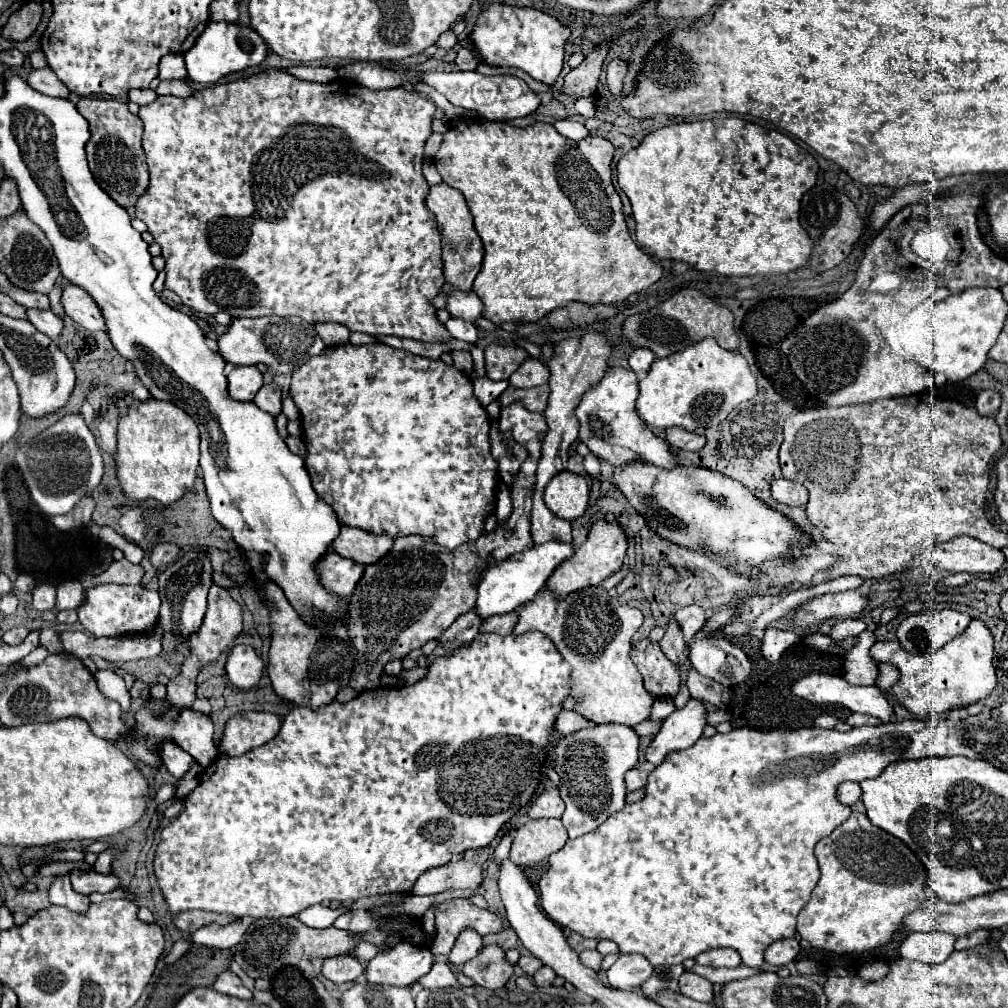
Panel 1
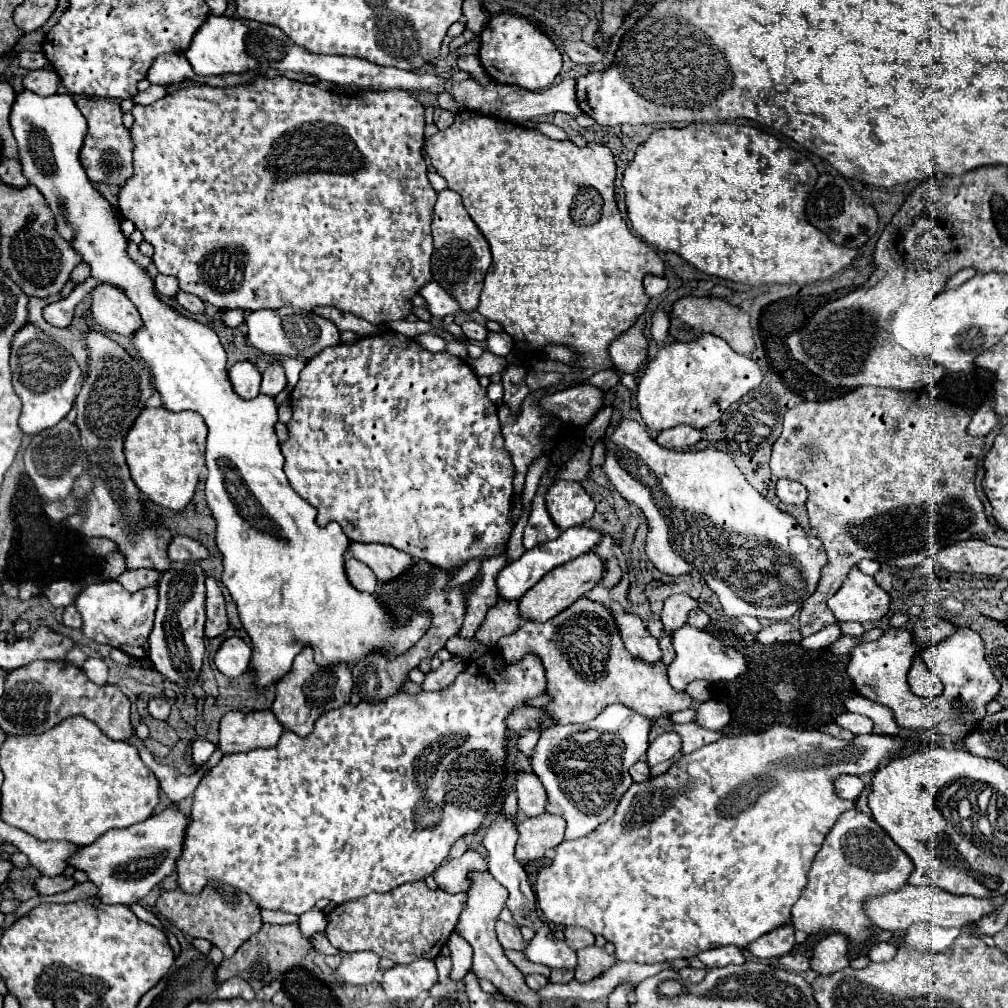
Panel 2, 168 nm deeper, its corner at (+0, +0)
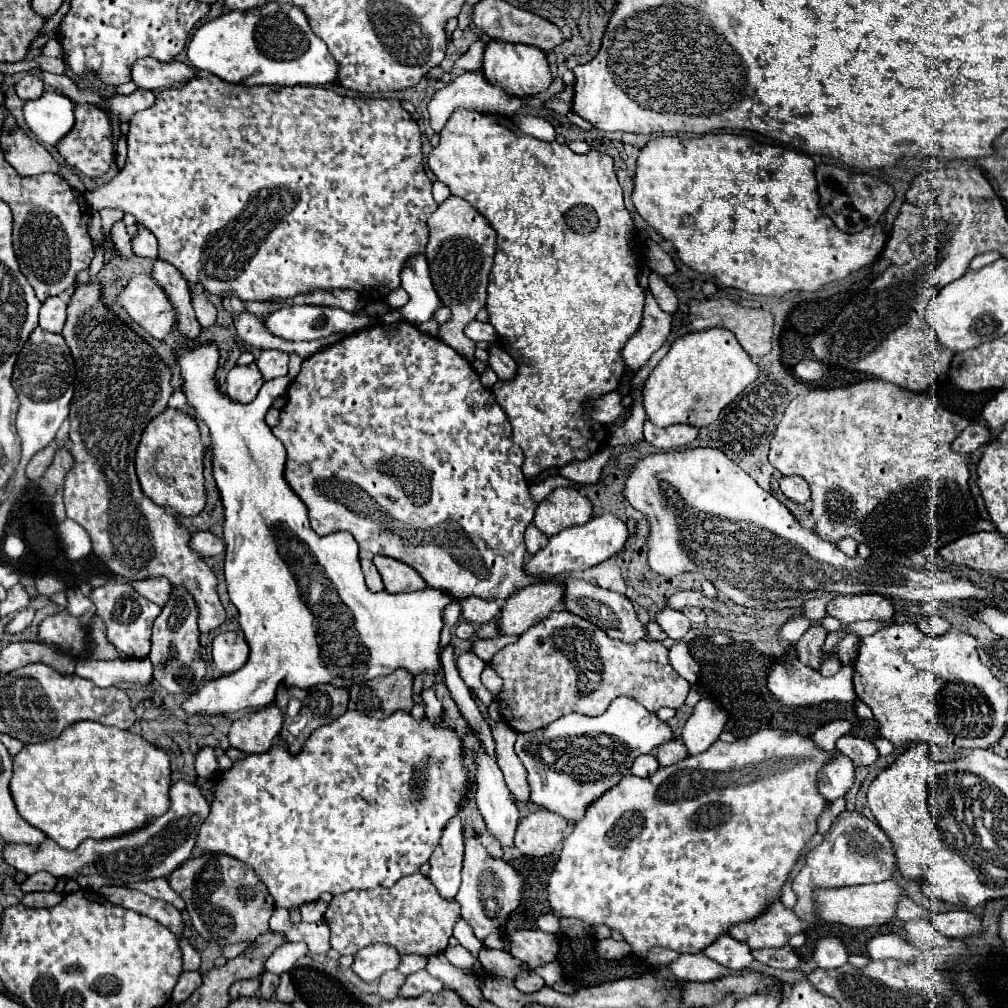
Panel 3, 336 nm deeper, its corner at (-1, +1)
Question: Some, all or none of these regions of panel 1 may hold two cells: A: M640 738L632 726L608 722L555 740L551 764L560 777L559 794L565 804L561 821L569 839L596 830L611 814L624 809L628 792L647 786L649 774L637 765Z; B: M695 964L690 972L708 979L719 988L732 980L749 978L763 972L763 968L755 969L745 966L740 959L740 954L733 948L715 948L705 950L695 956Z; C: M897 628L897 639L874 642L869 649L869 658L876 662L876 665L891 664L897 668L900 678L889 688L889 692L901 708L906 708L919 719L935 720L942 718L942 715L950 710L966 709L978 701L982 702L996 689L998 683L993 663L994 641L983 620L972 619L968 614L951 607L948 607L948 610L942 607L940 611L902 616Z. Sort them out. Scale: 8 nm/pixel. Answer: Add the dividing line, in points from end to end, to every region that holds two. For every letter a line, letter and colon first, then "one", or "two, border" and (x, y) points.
A: two, border (637, 766), (632, 767), (624, 775), (627, 792)
B: two, border (741, 962), (734, 967), (713, 967), (697, 963)
C: two, border (972, 619), (958, 636), (930, 652), (912, 653), (905, 649), (897, 638)

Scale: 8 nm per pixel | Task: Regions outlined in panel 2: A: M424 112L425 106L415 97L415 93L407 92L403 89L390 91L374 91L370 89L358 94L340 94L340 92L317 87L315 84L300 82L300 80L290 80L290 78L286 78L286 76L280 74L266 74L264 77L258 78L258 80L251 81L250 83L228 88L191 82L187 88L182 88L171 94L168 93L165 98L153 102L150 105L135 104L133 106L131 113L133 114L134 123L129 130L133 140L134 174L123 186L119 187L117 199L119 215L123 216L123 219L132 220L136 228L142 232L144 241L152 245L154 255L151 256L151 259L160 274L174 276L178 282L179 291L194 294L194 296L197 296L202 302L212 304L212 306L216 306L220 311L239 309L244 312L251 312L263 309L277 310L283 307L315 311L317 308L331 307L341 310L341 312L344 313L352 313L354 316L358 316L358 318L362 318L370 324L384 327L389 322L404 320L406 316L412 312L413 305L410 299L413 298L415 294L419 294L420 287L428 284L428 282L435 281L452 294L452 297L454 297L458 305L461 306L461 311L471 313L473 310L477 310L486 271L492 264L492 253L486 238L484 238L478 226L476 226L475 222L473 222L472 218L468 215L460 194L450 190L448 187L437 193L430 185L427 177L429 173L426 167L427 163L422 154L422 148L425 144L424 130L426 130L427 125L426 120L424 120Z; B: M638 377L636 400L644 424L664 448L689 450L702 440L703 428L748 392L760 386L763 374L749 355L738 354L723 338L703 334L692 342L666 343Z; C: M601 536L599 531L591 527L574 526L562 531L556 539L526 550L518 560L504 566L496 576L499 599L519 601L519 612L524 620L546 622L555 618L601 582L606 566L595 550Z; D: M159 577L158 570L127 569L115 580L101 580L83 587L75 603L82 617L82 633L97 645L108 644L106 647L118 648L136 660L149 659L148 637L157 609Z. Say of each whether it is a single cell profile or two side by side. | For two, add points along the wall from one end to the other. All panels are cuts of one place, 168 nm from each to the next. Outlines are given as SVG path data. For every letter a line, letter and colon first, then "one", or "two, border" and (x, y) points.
A: two, border (437, 193), (430, 223), (430, 273), (433, 280)
B: two, border (702, 431), (686, 423), (679, 423), (654, 434)
C: two, border (594, 550), (590, 549), (563, 564), (557, 565), (546, 573), (519, 601)
D: two, border (117, 579), (119, 583), (130, 591), (135, 591), (146, 585), (156, 585)

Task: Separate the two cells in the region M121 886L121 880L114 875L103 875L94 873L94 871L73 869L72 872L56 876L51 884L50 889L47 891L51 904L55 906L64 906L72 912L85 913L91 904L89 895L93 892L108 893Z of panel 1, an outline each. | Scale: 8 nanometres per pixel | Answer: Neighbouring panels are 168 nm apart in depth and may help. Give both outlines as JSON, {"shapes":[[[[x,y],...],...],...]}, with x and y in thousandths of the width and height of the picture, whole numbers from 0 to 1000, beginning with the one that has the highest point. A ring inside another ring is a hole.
{"shapes":[[[[72,862],[69,866],[69,874],[71,882],[84,889],[91,888],[92,885],[107,886],[120,879],[120,873],[116,869],[81,862]]],[[[69,865],[56,869],[47,884],[51,897],[55,899],[63,899],[71,905],[84,906],[90,897],[88,889],[78,887],[71,882],[69,874]]]]}

